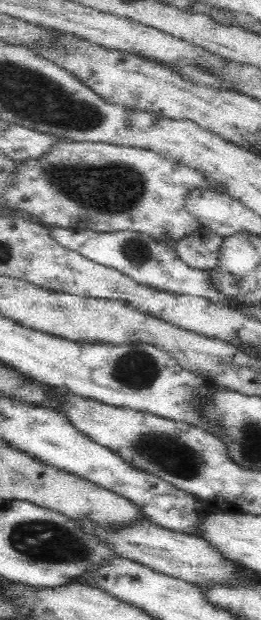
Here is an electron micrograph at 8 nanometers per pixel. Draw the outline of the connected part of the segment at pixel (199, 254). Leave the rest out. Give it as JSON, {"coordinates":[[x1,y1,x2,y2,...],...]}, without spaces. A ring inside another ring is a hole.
{"coordinates":[[201,228,180,239,174,250,189,267,211,271,220,263,222,241,221,236]]}

